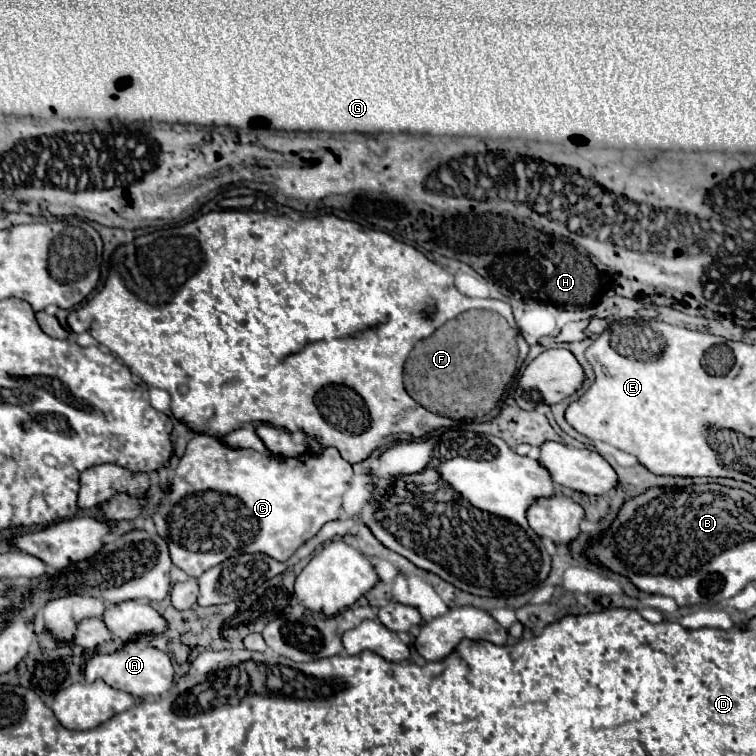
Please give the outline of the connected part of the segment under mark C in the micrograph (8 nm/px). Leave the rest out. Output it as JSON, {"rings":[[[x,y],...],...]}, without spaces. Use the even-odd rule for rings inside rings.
{"rings":[[[195,434],[189,444],[187,444],[187,450],[183,454],[183,458],[179,460],[179,466],[175,470],[175,476],[171,480],[171,492],[165,494],[165,498],[161,500],[159,504],[159,514],[155,516],[155,526],[157,526],[157,534],[163,536],[169,544],[169,554],[171,554],[171,560],[175,566],[179,566],[181,570],[185,570],[189,576],[193,578],[199,578],[205,570],[225,562],[225,558],[231,558],[231,556],[239,556],[239,554],[255,554],[255,552],[261,552],[261,554],[267,554],[271,558],[275,558],[277,562],[285,562],[289,560],[299,546],[303,546],[309,538],[313,538],[321,528],[323,524],[331,522],[331,520],[339,520],[341,518],[341,504],[343,504],[343,494],[345,490],[349,490],[351,486],[351,478],[353,478],[353,468],[347,460],[341,458],[339,450],[337,448],[325,448],[321,454],[301,454],[297,458],[285,458],[285,456],[273,456],[273,454],[259,454],[255,450],[233,450],[233,448],[227,448],[225,444],[221,444],[221,440],[213,438],[213,436],[207,436],[207,434]]]}

